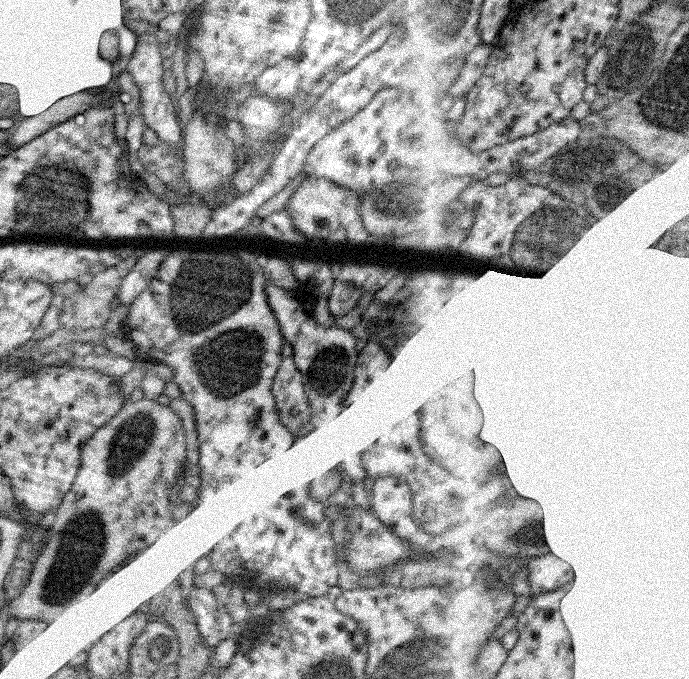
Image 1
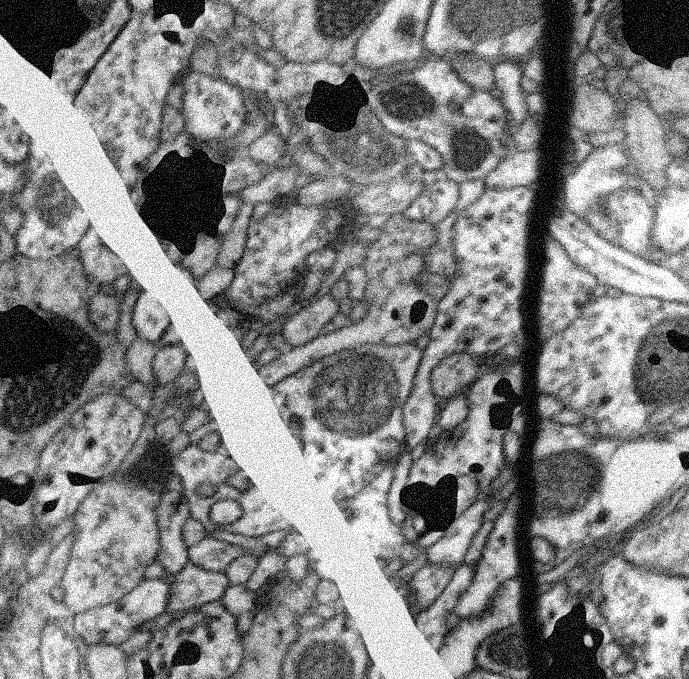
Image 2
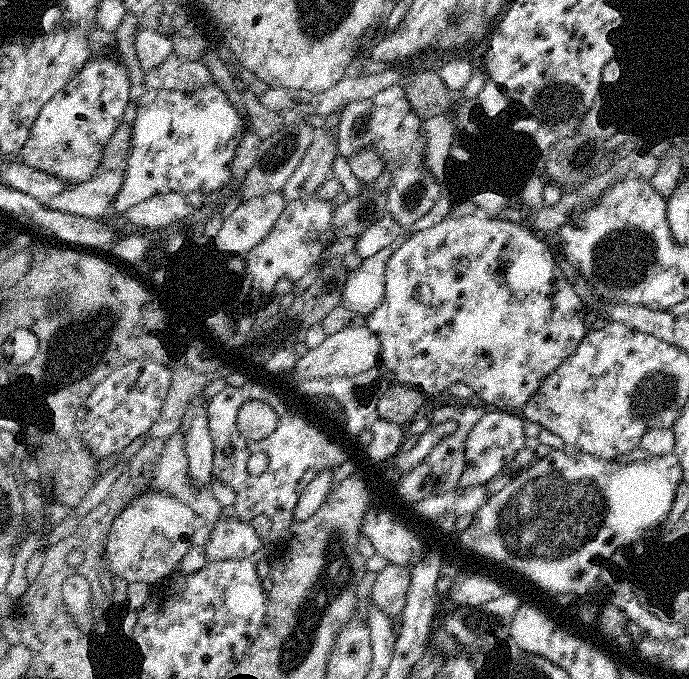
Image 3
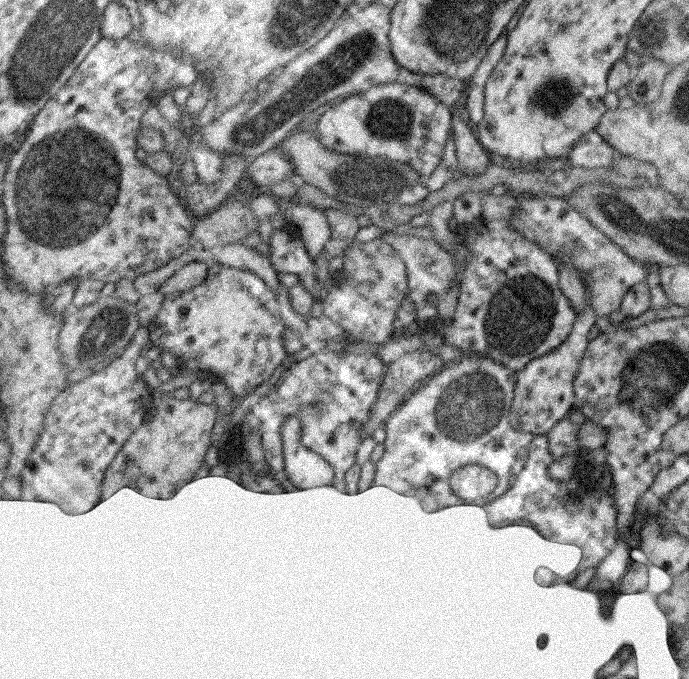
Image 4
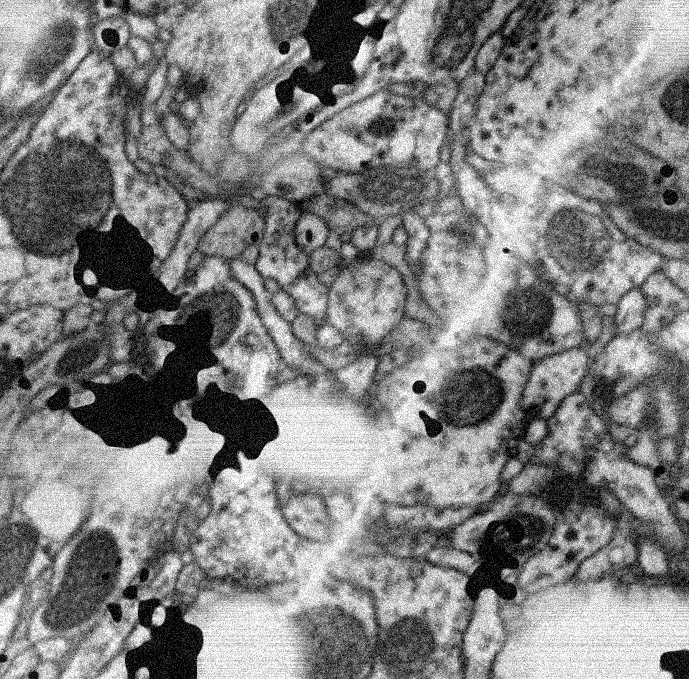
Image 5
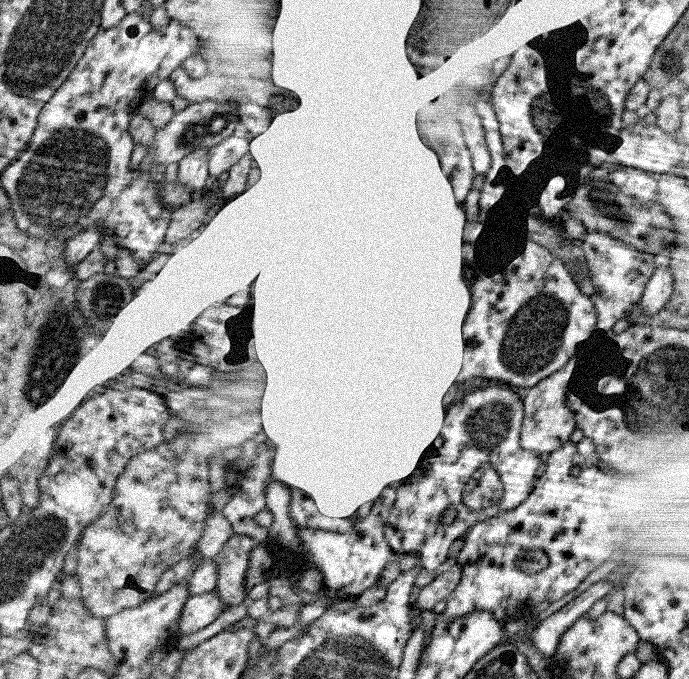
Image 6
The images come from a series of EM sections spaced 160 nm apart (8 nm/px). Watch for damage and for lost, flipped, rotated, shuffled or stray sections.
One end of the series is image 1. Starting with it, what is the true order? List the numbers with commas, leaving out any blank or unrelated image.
1, 5, 4, 6, 2, 3

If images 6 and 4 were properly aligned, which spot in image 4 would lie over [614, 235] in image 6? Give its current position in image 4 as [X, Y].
[601, 219]

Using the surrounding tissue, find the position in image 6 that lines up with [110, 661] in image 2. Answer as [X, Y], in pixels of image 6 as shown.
[138, 660]

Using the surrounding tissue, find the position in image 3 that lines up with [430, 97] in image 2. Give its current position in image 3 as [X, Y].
[386, 121]

